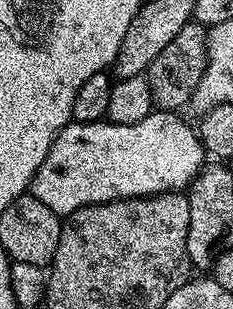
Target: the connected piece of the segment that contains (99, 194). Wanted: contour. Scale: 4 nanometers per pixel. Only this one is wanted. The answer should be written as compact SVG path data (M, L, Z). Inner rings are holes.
M155 109L144 120L129 126L109 120L101 122L70 121L56 136L44 164L30 181L29 193L40 204L48 204L59 216L69 216L85 206L115 202L121 198L147 198L149 194L182 192L198 177L208 155L202 148L195 127L182 119L178 112Z

